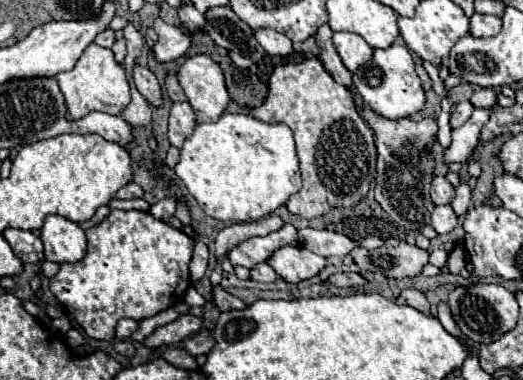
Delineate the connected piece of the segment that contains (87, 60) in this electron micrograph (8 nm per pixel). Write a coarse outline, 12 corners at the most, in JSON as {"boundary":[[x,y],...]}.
{"boundary":[[93,45],[57,75],[65,117],[119,115],[131,101],[113,51]]}

